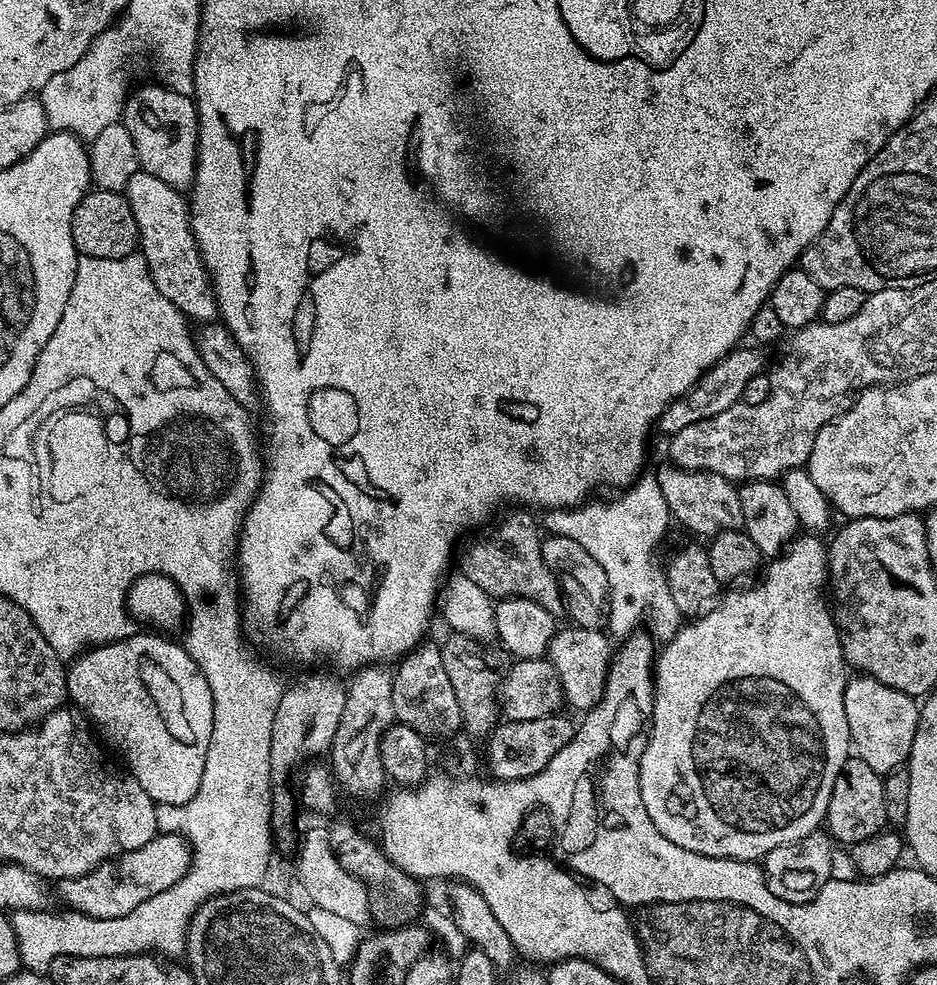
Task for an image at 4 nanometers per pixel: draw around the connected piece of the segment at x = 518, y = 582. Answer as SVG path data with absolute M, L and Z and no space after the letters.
M512 510L509 516L501 515L495 521L496 529L489 540L476 540L465 550L459 571L497 601L507 600L510 596L526 598L538 602L542 610L550 610L552 616L559 617L566 608L564 592L542 558L542 532L537 517L535 520L528 512L531 511Z

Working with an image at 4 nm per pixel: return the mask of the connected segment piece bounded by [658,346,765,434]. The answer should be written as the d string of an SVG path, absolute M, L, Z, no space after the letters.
M737 346L724 355L724 357L712 367L685 396L672 401L672 405L660 415L658 421L659 431L671 434L678 430L686 430L686 426L692 426L702 422L706 418L714 418L722 414L722 410L730 410L742 401L742 390L750 378L761 375L765 371L764 356L759 347L744 348Z

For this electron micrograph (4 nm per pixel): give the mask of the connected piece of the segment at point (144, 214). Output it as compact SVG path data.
M143 170L130 178L126 195L134 210L140 235L138 248L148 264L154 286L158 286L158 291L166 294L166 298L170 298L170 302L193 321L215 321L218 316L216 294L192 233L191 207L187 197L179 189Z

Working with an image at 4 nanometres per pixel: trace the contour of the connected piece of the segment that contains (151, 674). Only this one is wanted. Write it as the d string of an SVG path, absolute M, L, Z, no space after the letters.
M137 634L128 636L124 640L115 640L113 644L97 644L81 652L75 660L71 661L68 668L68 700L76 703L75 707L81 713L84 711L100 727L99 735L101 737L104 735L120 751L119 759L126 765L127 771L131 772L138 786L142 786L142 790L146 790L146 794L150 794L150 798L156 801L157 805L185 804L198 794L198 786L206 770L206 750L210 750L210 734L214 730L214 698L210 690L210 682L206 682L204 677L204 671L200 669L198 662L194 662L194 658L190 658L183 643L175 644L174 641L163 640L160 636Z

